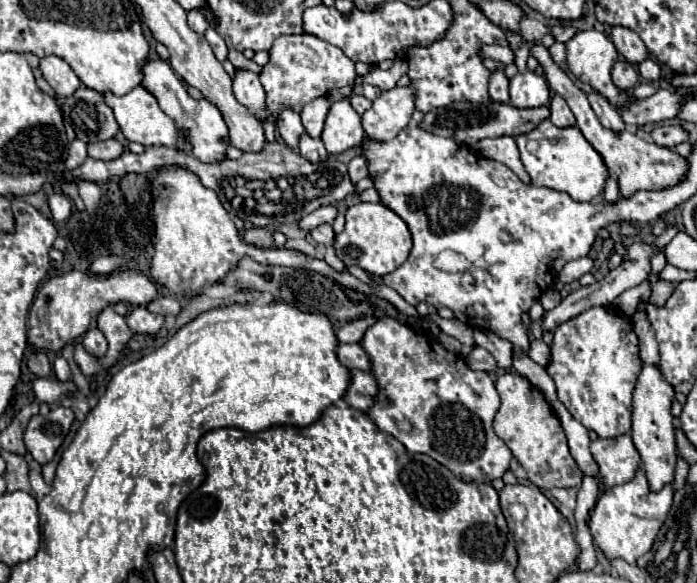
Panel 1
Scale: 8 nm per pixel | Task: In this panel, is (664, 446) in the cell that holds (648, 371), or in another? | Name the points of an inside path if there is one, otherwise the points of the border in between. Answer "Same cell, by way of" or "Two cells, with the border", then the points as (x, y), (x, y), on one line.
Same cell, by way of (665, 445)

